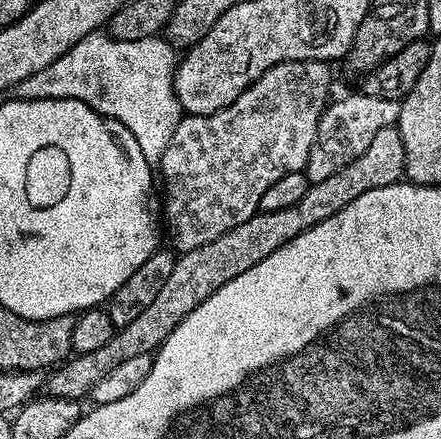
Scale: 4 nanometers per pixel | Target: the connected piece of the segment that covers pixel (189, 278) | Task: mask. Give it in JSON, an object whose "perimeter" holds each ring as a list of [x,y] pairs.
{"perimeter":[[[399,126],[383,127],[378,129],[378,134],[370,140],[370,145],[362,152],[362,157],[354,157],[350,165],[338,169],[338,173],[333,173],[331,177],[326,177],[326,181],[309,185],[306,193],[302,193],[298,205],[290,205],[290,209],[260,211],[250,217],[250,221],[222,233],[222,237],[193,251],[183,252],[177,258],[166,285],[162,285],[158,297],[154,297],[154,302],[135,321],[130,321],[130,325],[119,328],[116,334],[110,337],[110,341],[102,345],[102,349],[94,349],[94,353],[85,355],[73,354],[67,361],[59,364],[47,376],[47,394],[83,400],[91,394],[94,385],[122,361],[130,361],[130,357],[139,355],[152,355],[164,344],[166,337],[174,333],[176,326],[191,311],[198,309],[198,305],[202,305],[202,301],[206,301],[210,293],[226,285],[226,281],[234,281],[238,273],[246,273],[246,269],[258,265],[262,257],[270,257],[274,249],[286,245],[286,241],[298,237],[298,233],[318,225],[318,221],[334,217],[334,213],[350,205],[354,197],[362,197],[362,193],[370,193],[370,189],[382,189],[382,185],[401,182],[405,178],[405,165],[406,148],[402,145]]]}

